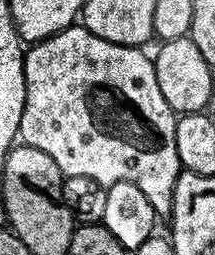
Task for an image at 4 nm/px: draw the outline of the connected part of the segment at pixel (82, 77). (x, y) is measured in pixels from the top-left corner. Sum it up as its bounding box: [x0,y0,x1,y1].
[18,26,181,218]

